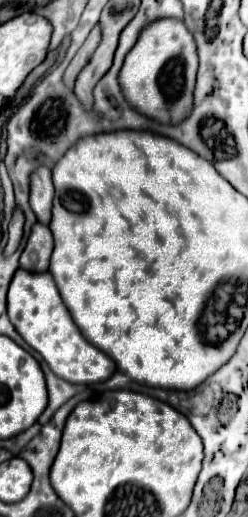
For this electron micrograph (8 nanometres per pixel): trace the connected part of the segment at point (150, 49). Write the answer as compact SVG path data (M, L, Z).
M157 20L155 26L143 30L135 48L119 72L119 86L127 102L139 114L159 124L179 124L193 110L193 92L199 58L195 40L179 20Z

